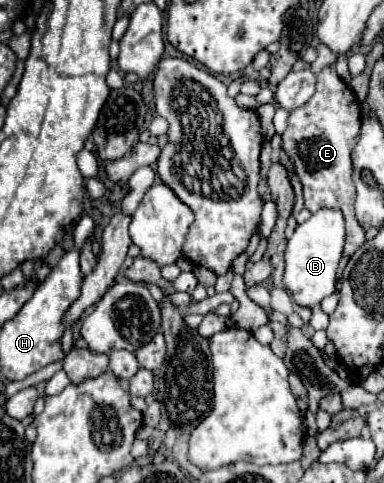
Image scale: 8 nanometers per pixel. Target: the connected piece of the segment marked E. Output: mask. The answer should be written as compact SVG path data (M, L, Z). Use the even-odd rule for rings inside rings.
M325 67L317 75L317 91L315 95L297 111L289 115L289 127L283 133L283 149L295 163L295 173L303 183L305 207L309 211L317 211L323 207L341 209L345 215L347 237L343 255L353 255L365 243L365 229L359 225L353 201L353 181L351 181L351 151L353 139L357 139L357 127L361 125L361 107L355 99L353 91L345 81L339 79L333 67Z

